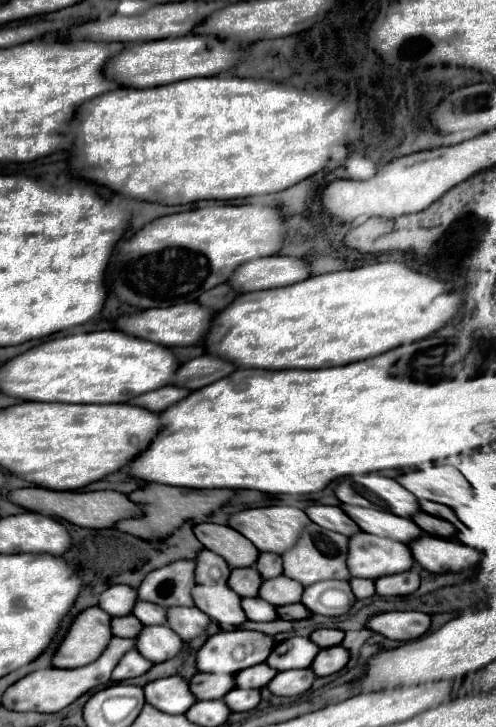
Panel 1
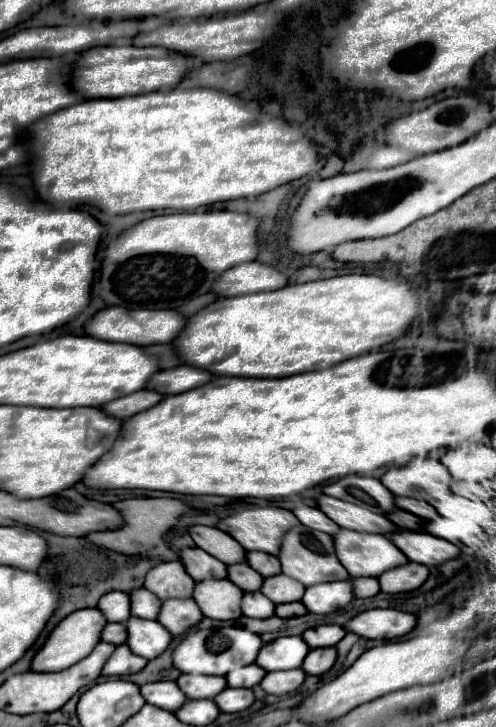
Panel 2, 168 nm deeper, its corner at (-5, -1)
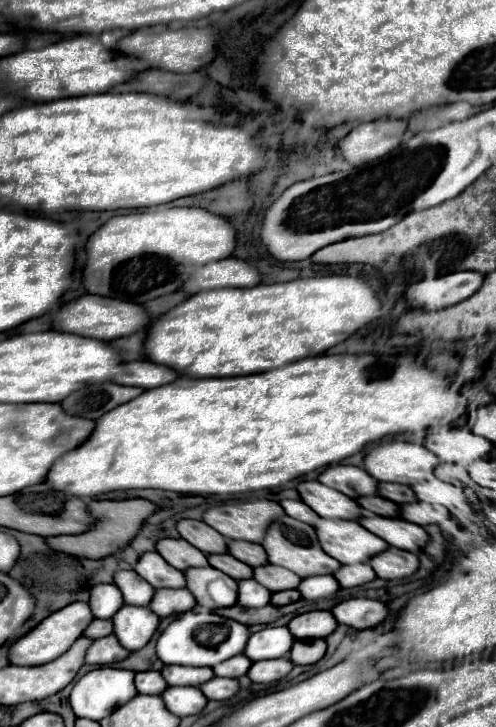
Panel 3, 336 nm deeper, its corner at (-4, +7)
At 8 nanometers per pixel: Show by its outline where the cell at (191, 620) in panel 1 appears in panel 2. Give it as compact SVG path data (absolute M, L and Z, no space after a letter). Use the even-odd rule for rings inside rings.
M167 599L163 601L157 617L157 621L171 635L189 633L201 619L203 619L203 613L193 599Z

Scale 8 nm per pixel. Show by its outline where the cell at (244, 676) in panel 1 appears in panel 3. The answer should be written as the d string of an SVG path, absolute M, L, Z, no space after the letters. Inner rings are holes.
M236 655L232 659L226 659L226 661L218 663L214 667L214 673L216 673L216 677L234 677L234 679L238 679L238 677L242 677L242 675L248 673L250 665L252 665L252 661L248 657Z

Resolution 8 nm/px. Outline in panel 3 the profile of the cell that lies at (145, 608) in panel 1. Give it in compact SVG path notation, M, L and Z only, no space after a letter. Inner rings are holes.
M118 571L114 575L114 583L120 587L126 605L136 605L136 603L148 605L156 593L156 589L142 577L138 577L138 573L134 571Z

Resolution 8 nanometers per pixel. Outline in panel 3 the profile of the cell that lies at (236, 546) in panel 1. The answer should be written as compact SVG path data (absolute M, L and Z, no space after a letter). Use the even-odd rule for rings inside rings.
M182 519L182 521L178 521L176 527L178 527L178 533L188 543L198 547L202 553L206 553L206 555L228 553L228 541L216 529L210 529L210 525L206 525L204 521Z

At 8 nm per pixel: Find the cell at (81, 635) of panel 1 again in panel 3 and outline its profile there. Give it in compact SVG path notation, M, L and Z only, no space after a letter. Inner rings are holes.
M76 601L76 603L66 605L64 609L46 617L28 635L20 637L10 647L10 663L14 663L14 665L44 665L46 661L54 661L54 657L60 657L62 653L66 653L66 649L70 649L70 645L86 631L86 625L90 625L90 621L94 621L94 615L92 615L92 609L88 603Z

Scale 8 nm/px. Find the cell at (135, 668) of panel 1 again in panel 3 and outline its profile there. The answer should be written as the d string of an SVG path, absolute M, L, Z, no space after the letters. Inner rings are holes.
M108 635L108 637L96 639L92 643L92 647L86 653L86 663L90 663L90 665L106 665L104 661L108 661L108 665L112 665L112 663L118 663L118 661L126 659L128 655L130 655L130 651L124 649L114 635Z

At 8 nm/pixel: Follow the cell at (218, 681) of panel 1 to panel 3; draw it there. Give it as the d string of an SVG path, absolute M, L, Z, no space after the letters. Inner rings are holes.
M166 665L162 669L162 675L168 685L192 685L200 687L202 683L210 681L214 677L214 671L210 667L184 667L184 665Z

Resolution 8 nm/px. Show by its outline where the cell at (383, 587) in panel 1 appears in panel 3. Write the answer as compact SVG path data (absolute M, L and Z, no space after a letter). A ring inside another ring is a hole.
M390 547L390 551L384 551L372 557L370 565L380 579L392 581L392 579L404 579L414 575L420 567L420 561L414 553L406 553L402 549Z

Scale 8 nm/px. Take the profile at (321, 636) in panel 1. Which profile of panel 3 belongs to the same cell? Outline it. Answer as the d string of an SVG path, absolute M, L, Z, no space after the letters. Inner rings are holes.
M310 611L288 623L288 629L296 639L326 639L336 631L336 627L338 621L334 621L330 611Z

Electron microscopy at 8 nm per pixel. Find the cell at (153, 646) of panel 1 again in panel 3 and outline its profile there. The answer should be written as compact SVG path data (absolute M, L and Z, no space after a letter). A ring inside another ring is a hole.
M124 605L114 617L114 635L128 649L142 649L158 629L158 615L148 607L132 607Z

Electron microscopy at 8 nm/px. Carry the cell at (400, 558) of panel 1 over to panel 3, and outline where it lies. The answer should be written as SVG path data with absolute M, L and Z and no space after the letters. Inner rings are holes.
M322 519L314 525L322 549L342 565L368 563L370 557L388 549L386 541L366 531L358 521Z

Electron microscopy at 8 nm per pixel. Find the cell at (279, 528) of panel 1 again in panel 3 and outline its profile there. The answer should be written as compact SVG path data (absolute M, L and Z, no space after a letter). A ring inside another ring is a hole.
M236 501L210 507L204 513L204 523L214 527L226 539L244 539L250 543L262 543L266 529L272 521L286 515L276 501Z

